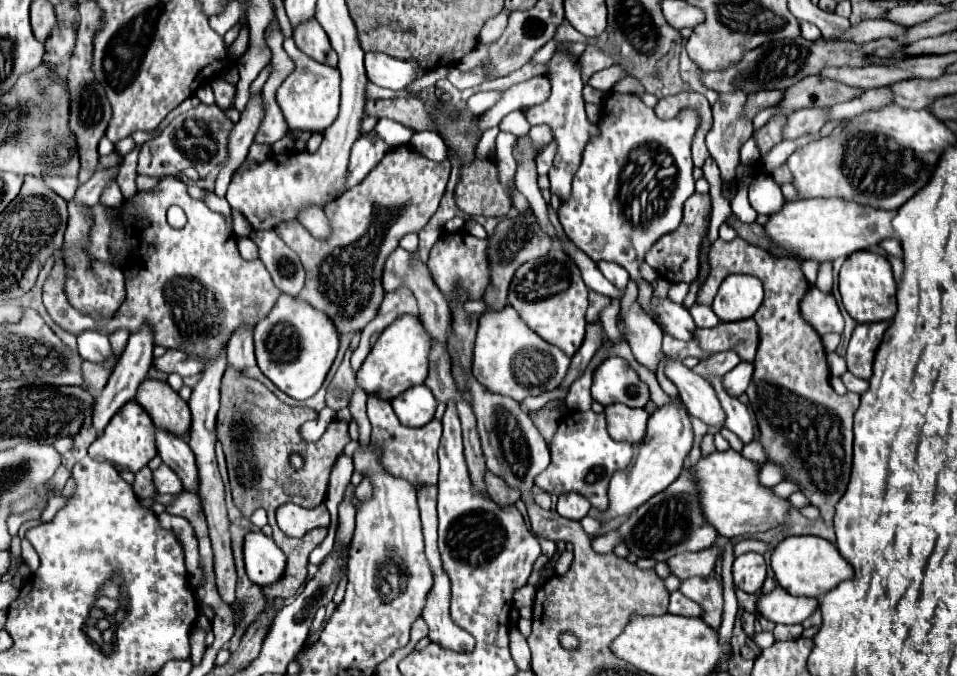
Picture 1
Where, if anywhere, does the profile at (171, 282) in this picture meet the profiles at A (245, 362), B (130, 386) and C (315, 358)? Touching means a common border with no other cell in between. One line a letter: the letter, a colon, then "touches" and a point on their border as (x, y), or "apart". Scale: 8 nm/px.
A: touches (233, 334)
B: touches (150, 328)
C: touches (269, 311)

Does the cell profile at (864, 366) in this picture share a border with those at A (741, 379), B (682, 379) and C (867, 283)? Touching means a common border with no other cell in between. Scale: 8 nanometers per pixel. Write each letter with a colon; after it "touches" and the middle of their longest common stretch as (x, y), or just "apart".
A: apart
B: apart
C: touches (874, 322)

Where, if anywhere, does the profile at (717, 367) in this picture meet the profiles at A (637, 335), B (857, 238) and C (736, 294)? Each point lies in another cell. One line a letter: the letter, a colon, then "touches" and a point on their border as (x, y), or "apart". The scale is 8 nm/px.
A: apart
B: apart
C: apart

